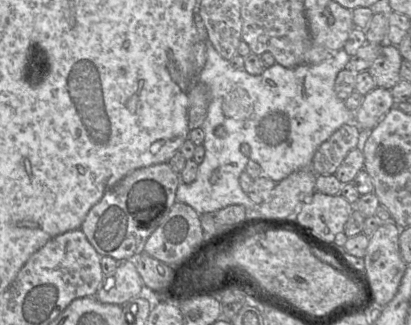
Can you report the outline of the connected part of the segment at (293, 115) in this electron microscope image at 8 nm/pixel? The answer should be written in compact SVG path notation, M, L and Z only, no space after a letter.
M207 39L206 63L197 78L208 87L211 94L207 115L202 124L205 157L199 164L195 180L189 184L179 184L176 202L189 205L200 215L215 213L230 205L243 205L247 211L252 211L256 204L239 183L240 174L245 171L249 160L257 162L262 168L262 174L276 183L296 171L310 169L319 146L344 124L355 124L355 111L348 109L345 100L339 99L334 90L337 74L346 67L350 58L344 49L340 49L319 64L303 63L294 68L285 68L275 63L262 74L251 75L244 69L234 69L230 61L224 59Z

